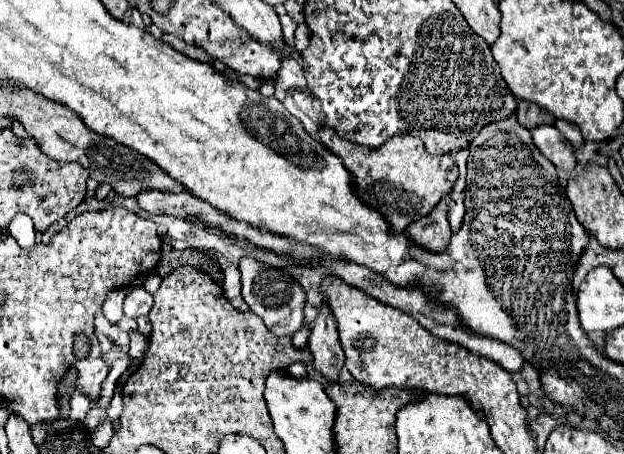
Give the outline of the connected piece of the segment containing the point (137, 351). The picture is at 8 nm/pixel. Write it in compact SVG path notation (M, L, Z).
M129 332L129 338L131 338L131 350L129 350L129 354L137 362L137 360L143 358L143 354L147 350L147 338L143 334L139 334L139 332Z

